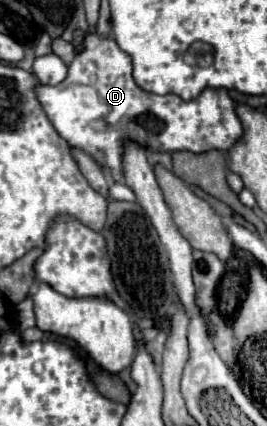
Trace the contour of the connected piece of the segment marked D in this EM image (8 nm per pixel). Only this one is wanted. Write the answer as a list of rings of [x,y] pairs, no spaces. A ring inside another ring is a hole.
[[[85,35],[85,49],[83,53],[75,55],[75,59],[69,65],[67,77],[59,85],[37,85],[35,95],[47,113],[51,125],[57,129],[57,133],[67,139],[71,145],[79,145],[79,149],[87,151],[97,163],[105,165],[111,173],[113,181],[123,179],[121,159],[123,159],[123,139],[131,139],[141,143],[143,147],[149,147],[153,151],[175,151],[175,149],[187,149],[193,153],[205,153],[207,149],[221,149],[227,151],[243,133],[241,121],[235,115],[233,101],[227,93],[227,89],[205,89],[197,99],[183,101],[181,97],[167,93],[167,95],[155,95],[143,91],[131,75],[131,59],[127,53],[123,53],[113,39],[103,39],[101,35]]]

